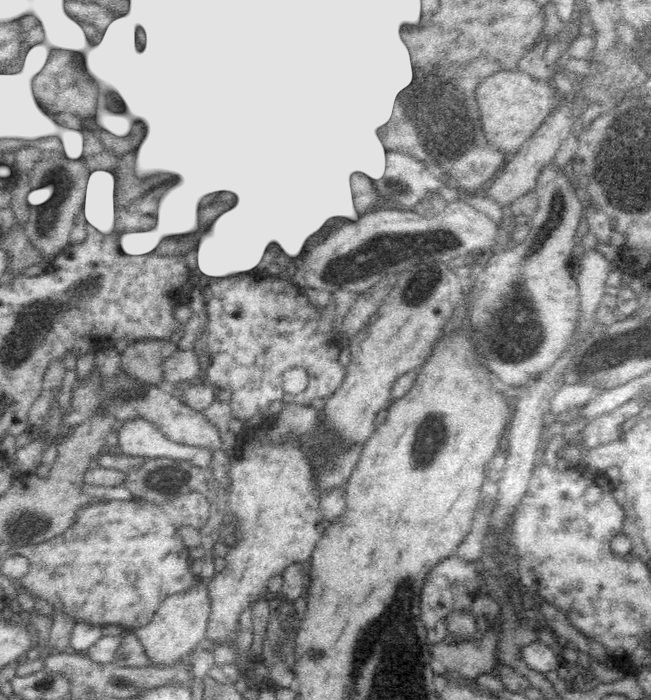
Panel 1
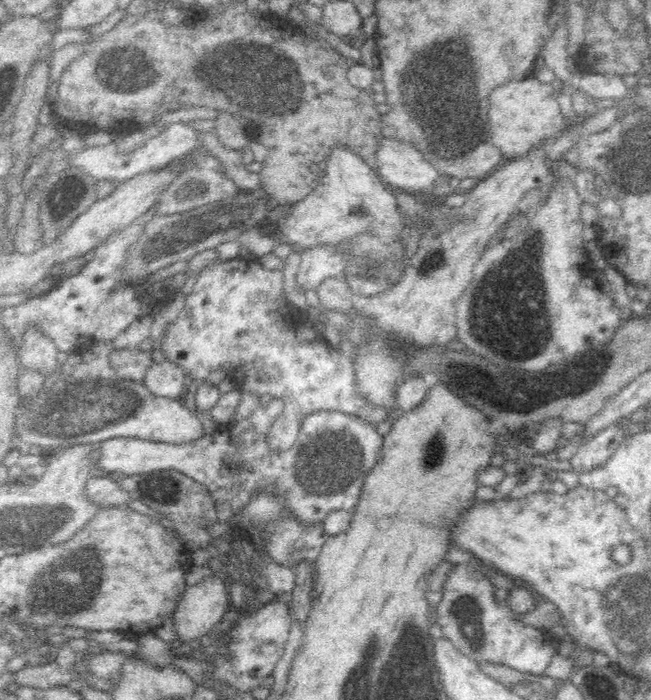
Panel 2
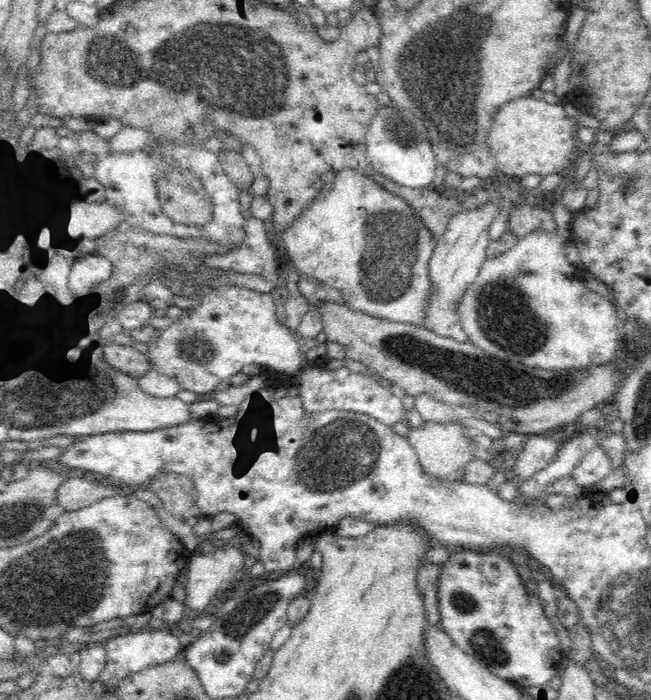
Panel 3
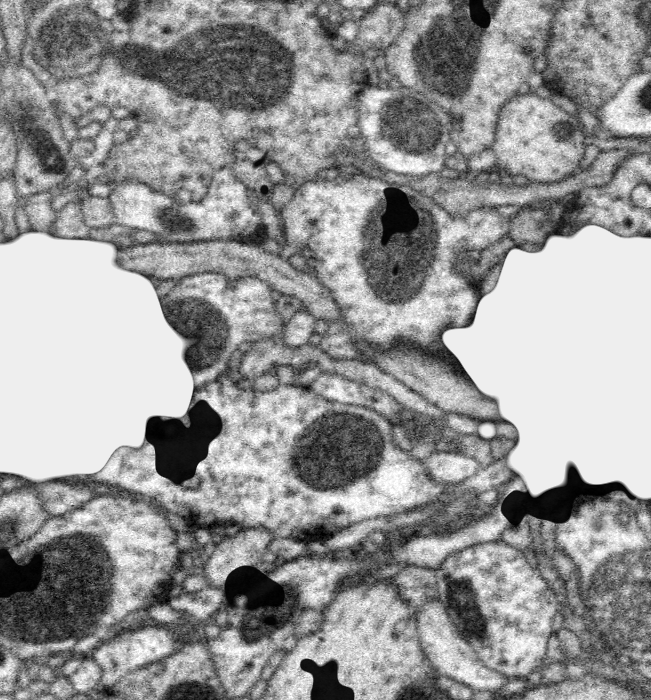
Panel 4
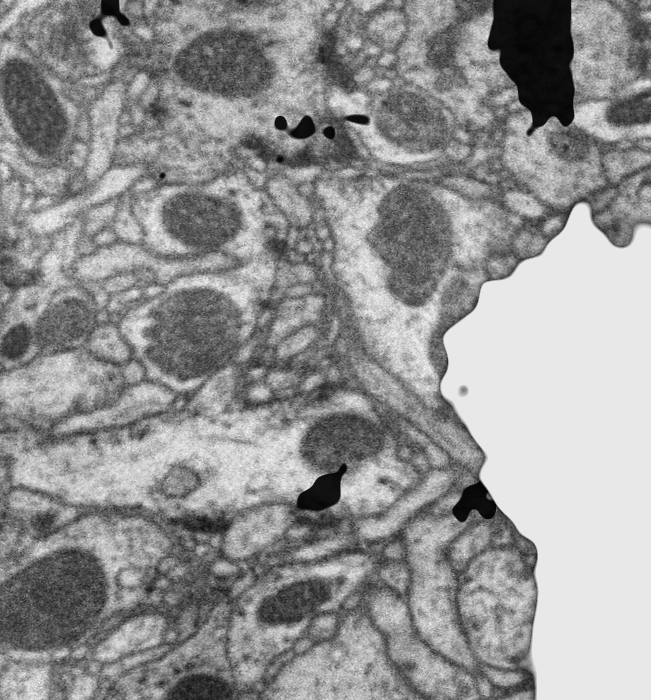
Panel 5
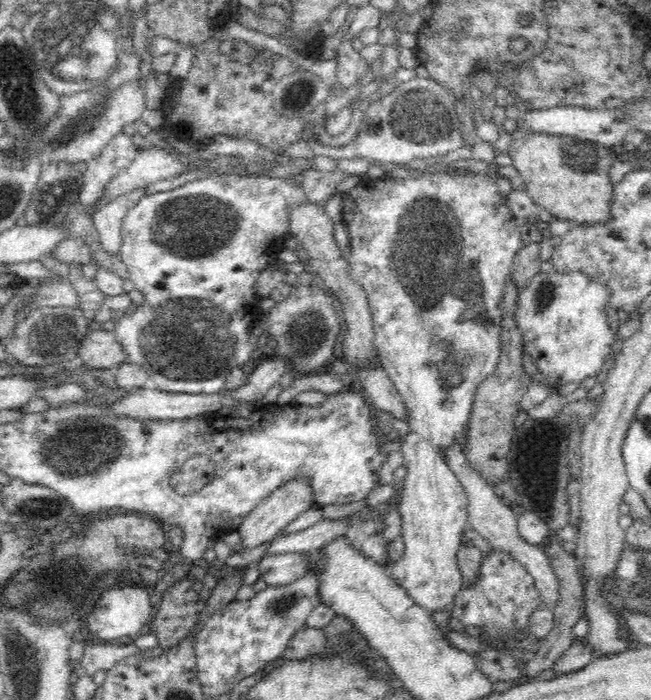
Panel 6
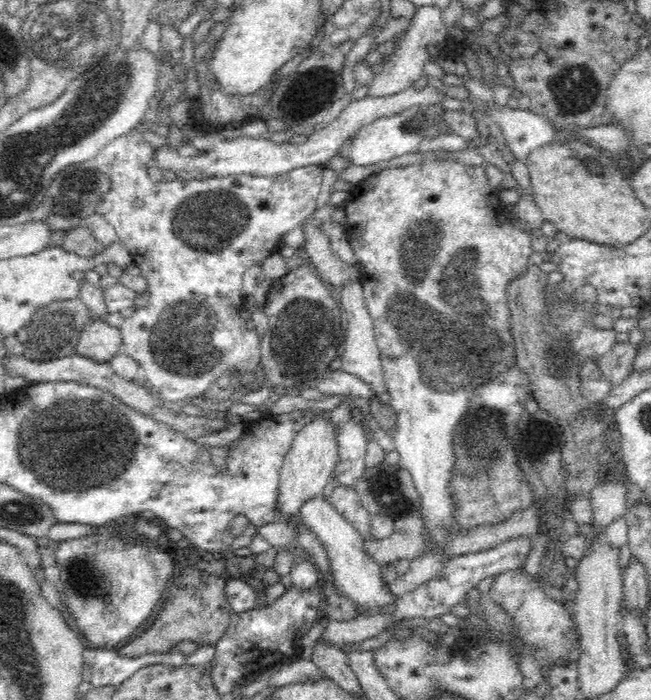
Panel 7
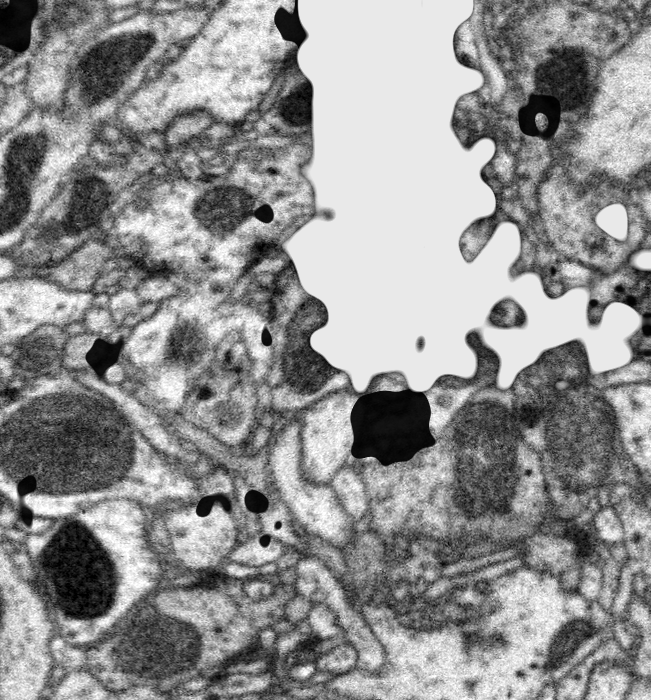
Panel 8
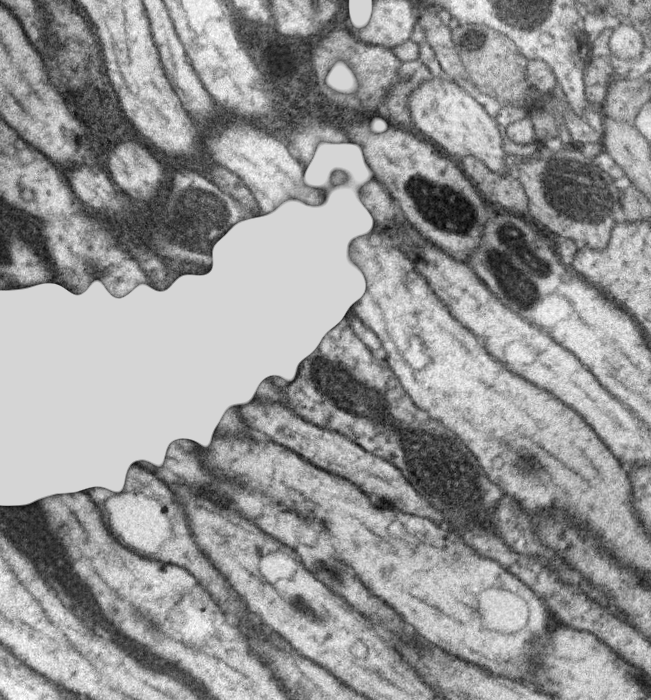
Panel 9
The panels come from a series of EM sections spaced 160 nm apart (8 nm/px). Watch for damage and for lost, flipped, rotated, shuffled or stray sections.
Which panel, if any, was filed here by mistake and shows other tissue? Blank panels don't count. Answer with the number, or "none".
9

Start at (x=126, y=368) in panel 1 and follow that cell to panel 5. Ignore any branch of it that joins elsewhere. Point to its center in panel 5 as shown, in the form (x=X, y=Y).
(x=106, y=342)

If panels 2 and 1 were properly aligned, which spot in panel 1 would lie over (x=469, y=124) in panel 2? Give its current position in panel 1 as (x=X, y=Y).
(x=466, y=122)

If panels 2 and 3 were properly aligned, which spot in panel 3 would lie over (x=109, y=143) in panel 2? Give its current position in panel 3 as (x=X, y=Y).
(x=93, y=136)

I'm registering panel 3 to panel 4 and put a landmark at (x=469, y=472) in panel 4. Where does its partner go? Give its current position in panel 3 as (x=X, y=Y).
(x=469, y=473)

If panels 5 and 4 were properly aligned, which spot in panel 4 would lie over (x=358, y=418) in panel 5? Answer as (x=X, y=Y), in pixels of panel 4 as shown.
(x=352, y=420)

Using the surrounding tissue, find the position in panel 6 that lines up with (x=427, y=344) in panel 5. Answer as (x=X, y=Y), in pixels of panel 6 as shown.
(x=426, y=344)

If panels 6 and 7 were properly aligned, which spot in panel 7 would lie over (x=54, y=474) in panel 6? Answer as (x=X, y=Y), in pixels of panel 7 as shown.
(x=48, y=478)

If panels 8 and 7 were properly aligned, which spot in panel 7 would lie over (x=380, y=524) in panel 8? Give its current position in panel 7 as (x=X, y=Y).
(x=367, y=520)

